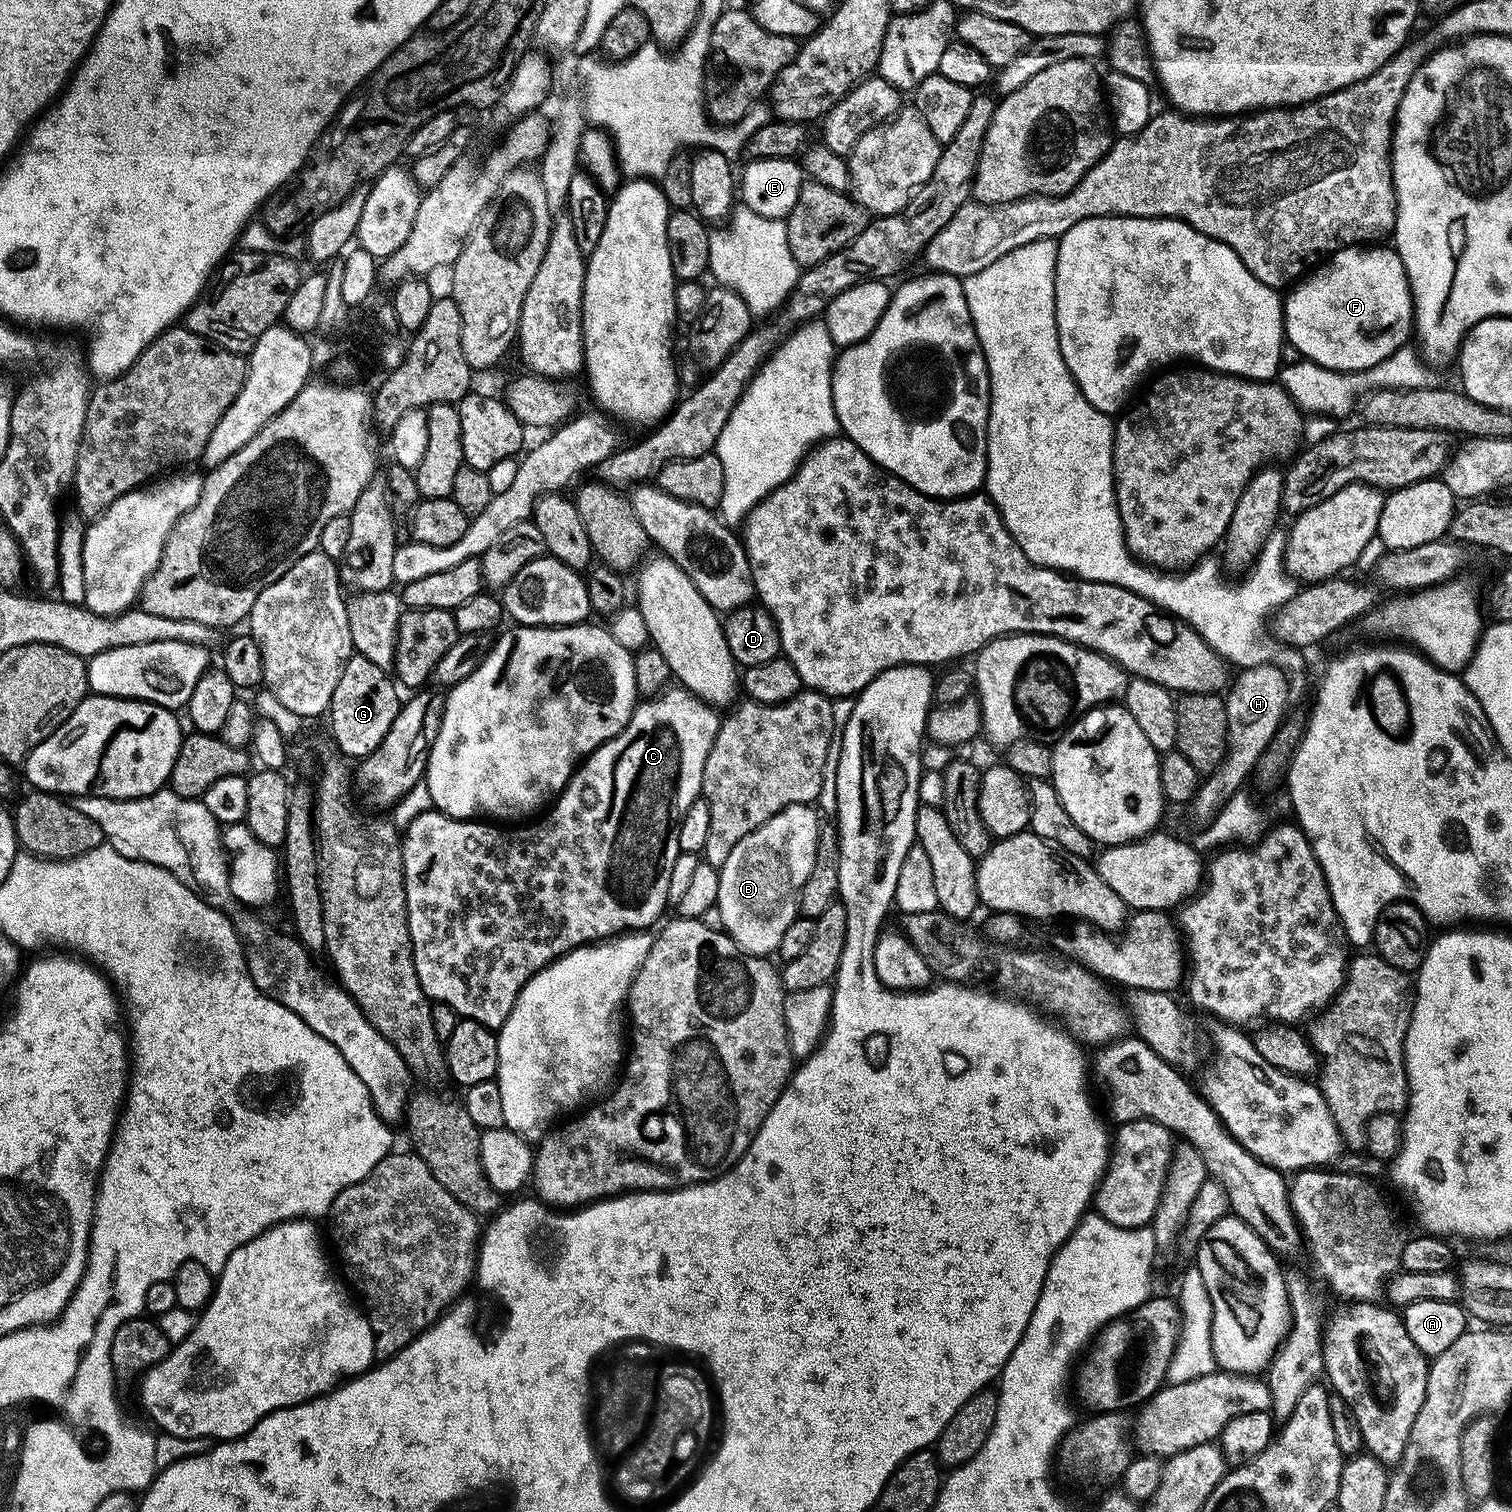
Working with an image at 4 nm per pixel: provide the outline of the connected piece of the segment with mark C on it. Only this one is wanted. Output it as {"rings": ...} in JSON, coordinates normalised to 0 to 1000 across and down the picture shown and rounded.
{"rings":[[[442,454],[438,458],[427,462],[425,464],[421,465],[421,468],[418,470],[418,474],[415,476],[415,479],[409,484],[405,489],[401,489],[398,493],[396,493],[391,497],[389,501],[382,507],[378,511],[378,515],[376,517],[372,524],[367,527],[366,531],[364,532],[365,538],[360,541],[358,545],[352,545],[350,548],[344,548],[342,550],[333,550],[331,547],[325,544],[315,544],[314,542],[303,542],[301,540],[296,540],[290,536],[285,536],[286,537],[278,537],[270,545],[270,548],[268,547],[266,550],[266,573],[267,573],[267,588],[269,589],[269,602],[270,603],[270,612],[271,612],[271,623],[272,624],[272,630],[274,631],[274,642],[276,642],[276,649],[279,652],[279,655],[283,661],[290,663],[298,665],[302,669],[302,673],[315,675],[319,679],[326,681],[331,681],[333,677],[337,677],[337,673],[339,671],[341,666],[341,661],[343,657],[348,653],[350,653],[351,647],[354,643],[359,644],[362,638],[366,635],[368,635],[370,632],[374,632],[375,630],[378,630],[381,627],[386,627],[387,624],[392,623],[399,623],[403,620],[407,620],[411,618],[417,618],[421,615],[429,615],[429,613],[436,607],[439,603],[439,600],[442,600],[442,589],[443,589],[443,578],[446,576],[446,569],[450,565],[448,560],[448,548],[451,541],[454,538],[454,536],[456,536],[456,533],[460,529],[464,528],[464,522],[466,520],[466,505],[470,499],[470,493],[472,491],[472,488],[475,485],[478,478],[478,474],[472,466],[466,465],[462,463],[459,458],[455,457],[452,454]]]}

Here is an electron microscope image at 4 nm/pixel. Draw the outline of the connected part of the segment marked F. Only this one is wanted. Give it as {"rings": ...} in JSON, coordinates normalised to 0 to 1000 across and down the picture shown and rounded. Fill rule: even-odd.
{"rings":[[[921,163],[888,164],[857,190],[849,199],[850,224],[870,241],[886,246],[905,244],[921,235],[933,223],[934,192]]]}

